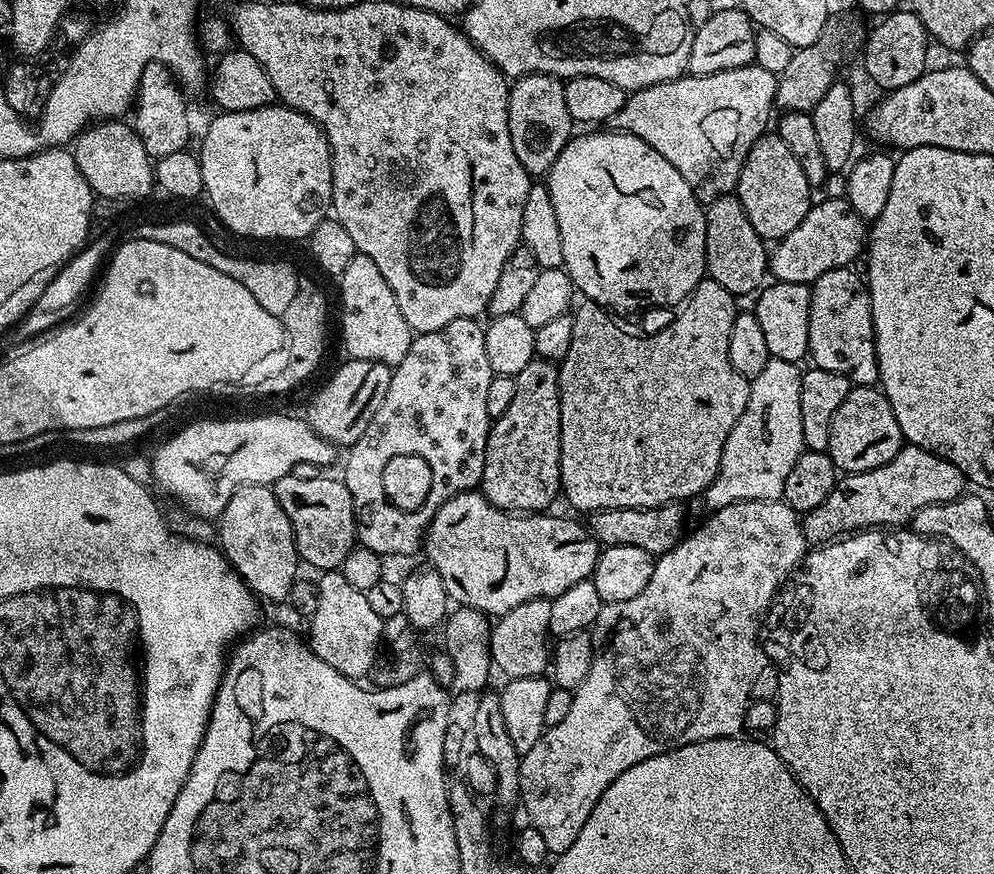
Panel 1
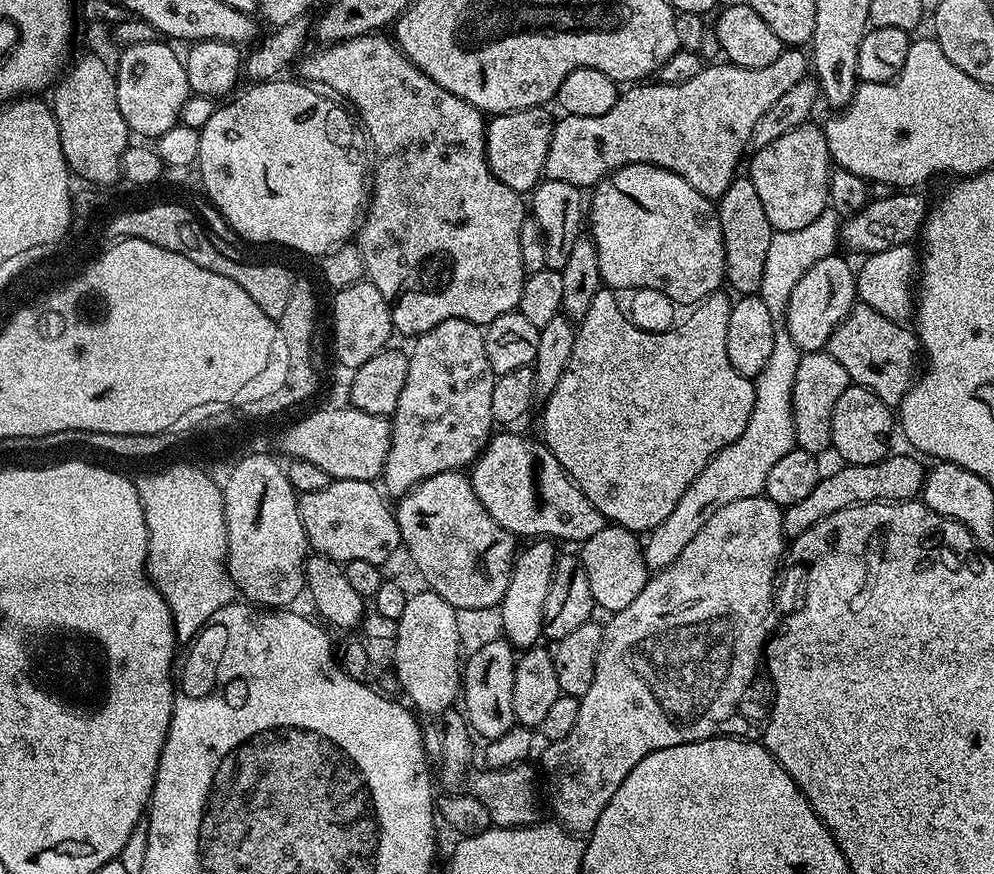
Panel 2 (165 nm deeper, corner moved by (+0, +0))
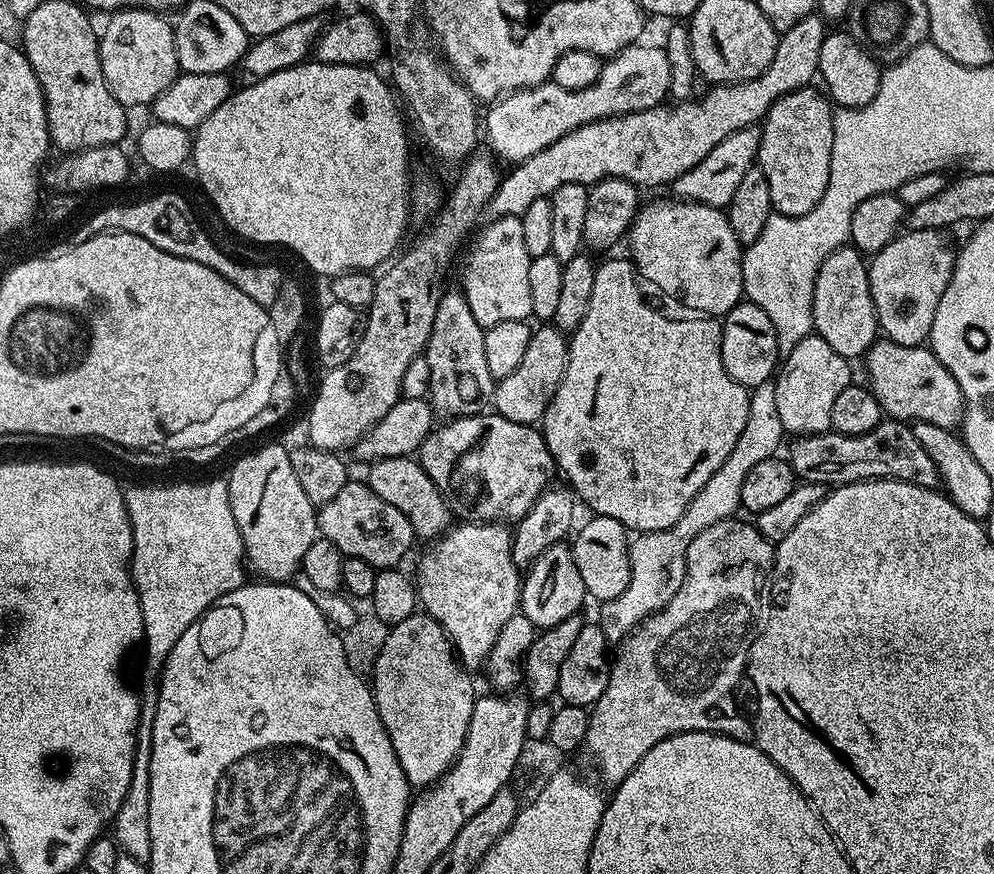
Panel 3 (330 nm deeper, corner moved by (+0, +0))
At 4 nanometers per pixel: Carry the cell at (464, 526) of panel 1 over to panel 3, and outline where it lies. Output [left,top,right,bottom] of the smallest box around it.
[366,456,450,542]

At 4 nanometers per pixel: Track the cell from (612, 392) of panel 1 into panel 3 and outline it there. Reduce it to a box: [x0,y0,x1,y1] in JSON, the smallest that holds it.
[542,260,750,534]

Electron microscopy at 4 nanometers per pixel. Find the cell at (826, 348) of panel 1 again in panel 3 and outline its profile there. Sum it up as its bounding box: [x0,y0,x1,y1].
[867,338,964,430]

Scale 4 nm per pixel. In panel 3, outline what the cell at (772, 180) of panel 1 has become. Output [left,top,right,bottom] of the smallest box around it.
[756,88,834,216]

